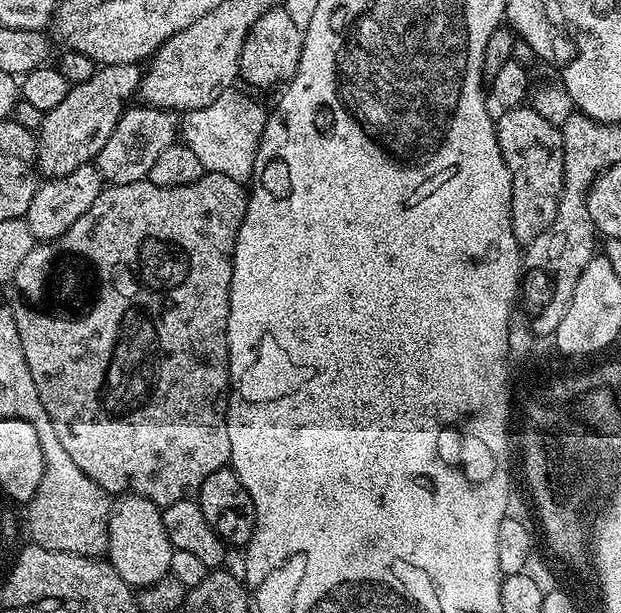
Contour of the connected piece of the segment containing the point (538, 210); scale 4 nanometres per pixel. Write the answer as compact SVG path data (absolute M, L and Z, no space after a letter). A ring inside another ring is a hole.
M518 107L498 112L495 117L497 126L497 142L499 151L503 151L503 159L511 171L511 227L515 231L517 244L524 247L539 239L547 227L555 219L559 211L561 192L565 186L565 172L563 171L563 151L559 151L559 145L563 145L563 139L555 135L558 126L551 124L539 111L532 107Z

